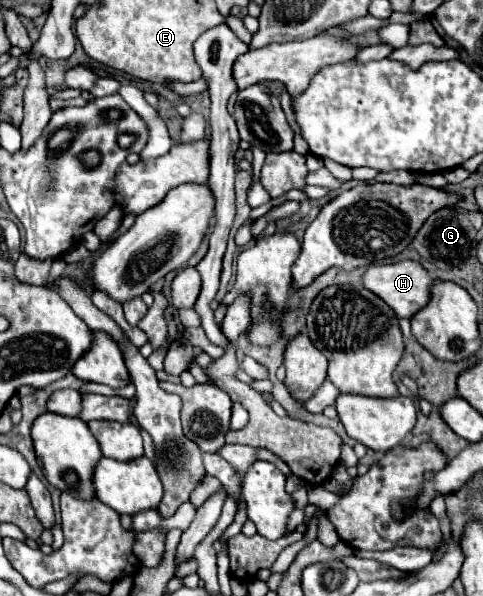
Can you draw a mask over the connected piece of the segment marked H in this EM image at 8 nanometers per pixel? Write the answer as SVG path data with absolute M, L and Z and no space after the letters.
M397 261L397 263L383 263L371 265L363 275L363 285L369 291L375 291L399 317L413 317L431 301L431 287L435 279L419 261Z

